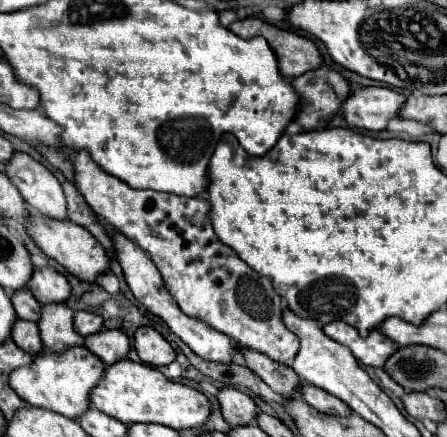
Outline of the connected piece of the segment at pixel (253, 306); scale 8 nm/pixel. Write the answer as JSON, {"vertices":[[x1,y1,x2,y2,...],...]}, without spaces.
{"vertices":[[69,151,69,155,77,171,77,187,87,205,149,253,167,289,171,289,187,315,201,319,215,331,233,337,239,345,259,351,277,363,295,359,299,339,281,321,283,299,275,293,269,279,253,271,231,247,217,239,207,217,209,207,205,199,133,189,95,167,85,151]]}

